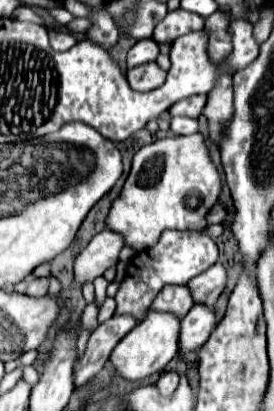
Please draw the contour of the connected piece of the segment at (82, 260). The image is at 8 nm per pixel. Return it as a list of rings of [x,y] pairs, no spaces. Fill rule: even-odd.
[[[109,229],[101,231],[97,237],[93,237],[89,241],[89,245],[75,259],[73,279],[77,279],[77,285],[83,287],[85,283],[103,275],[105,269],[109,269],[111,265],[117,263],[121,249],[123,249],[121,235],[117,235]]]

